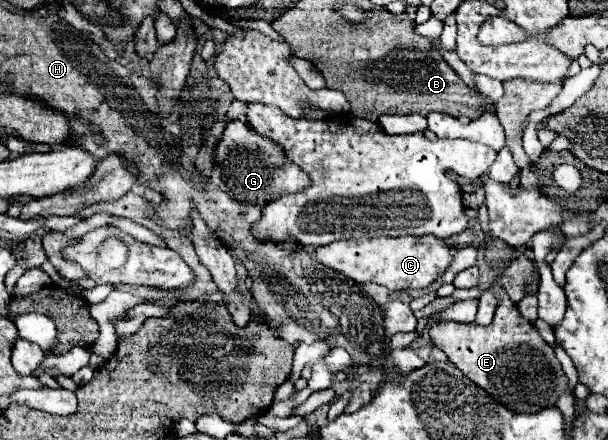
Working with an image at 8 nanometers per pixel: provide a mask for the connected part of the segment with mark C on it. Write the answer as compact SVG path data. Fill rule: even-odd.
M426 236L426 238L358 238L358 240L340 240L310 252L310 258L352 278L354 282L374 282L386 286L390 292L424 288L438 280L448 264L452 262L452 252L444 240Z

